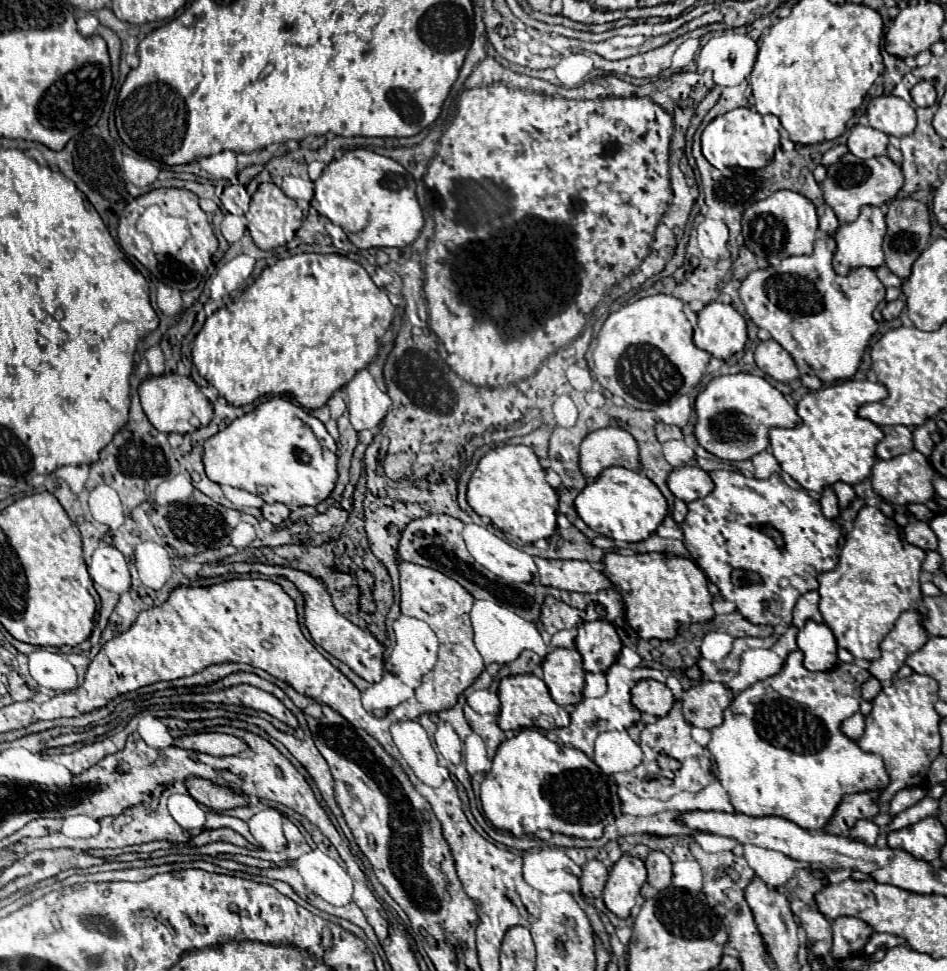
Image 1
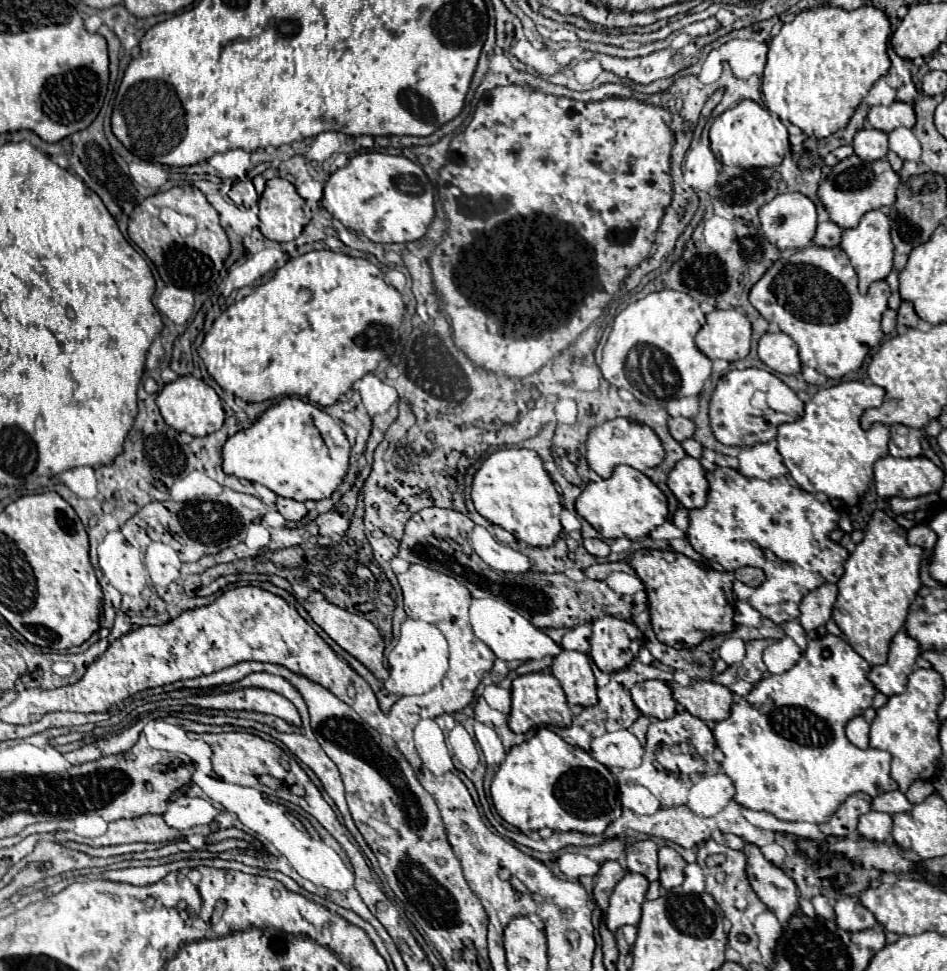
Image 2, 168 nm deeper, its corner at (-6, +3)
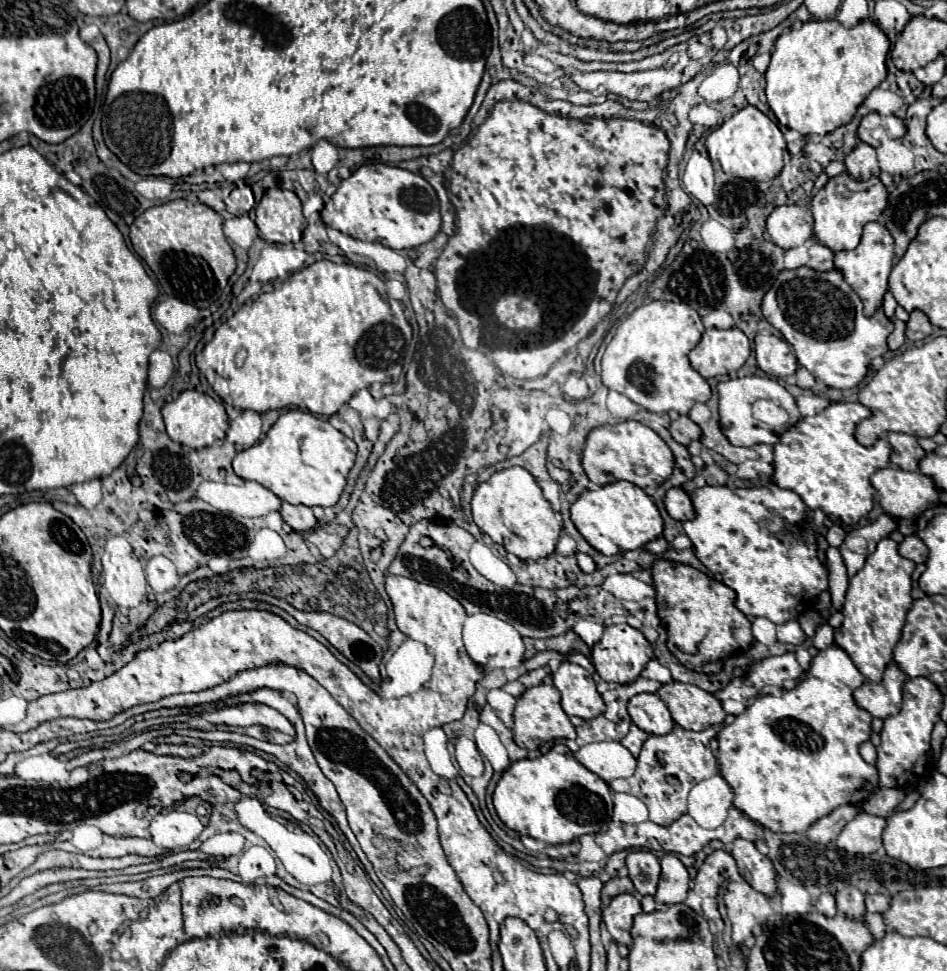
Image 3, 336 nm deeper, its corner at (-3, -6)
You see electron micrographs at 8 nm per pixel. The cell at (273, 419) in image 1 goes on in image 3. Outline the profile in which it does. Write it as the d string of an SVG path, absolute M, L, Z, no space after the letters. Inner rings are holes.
M302 410L284 412L266 436L236 454L232 468L244 480L254 480L274 492L280 500L304 506L334 506L346 486L350 468L354 466L354 440L336 432L328 420Z

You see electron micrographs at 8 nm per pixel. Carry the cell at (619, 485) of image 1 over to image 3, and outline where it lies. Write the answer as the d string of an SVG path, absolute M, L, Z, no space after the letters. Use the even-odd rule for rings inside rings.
M626 480L606 484L596 492L586 490L570 506L570 514L574 526L588 540L588 544L608 556L618 554L618 550L638 550L662 534L662 516L656 504L642 488Z

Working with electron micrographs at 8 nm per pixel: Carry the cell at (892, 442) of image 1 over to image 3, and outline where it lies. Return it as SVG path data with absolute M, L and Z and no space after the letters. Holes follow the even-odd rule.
M890 432L888 434L888 442L892 444L892 454L890 454L890 462L896 464L902 470L908 472L918 472L918 462L926 456L924 450L918 446L914 436L908 434L898 434L898 432Z

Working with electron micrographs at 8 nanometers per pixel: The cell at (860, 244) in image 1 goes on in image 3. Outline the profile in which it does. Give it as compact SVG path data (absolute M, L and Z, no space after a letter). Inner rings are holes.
M870 222L864 226L862 240L854 250L840 250L834 256L834 266L844 274L846 282L858 292L862 304L864 304L864 314L874 314L878 306L882 306L882 298L888 290L888 276L894 264L894 242L892 236L888 234L886 226L882 222Z

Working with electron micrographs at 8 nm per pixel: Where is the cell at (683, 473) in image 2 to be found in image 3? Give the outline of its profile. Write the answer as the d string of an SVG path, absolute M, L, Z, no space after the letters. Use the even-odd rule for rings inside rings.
M676 486L676 488L670 488L666 492L666 510L668 514L678 520L678 522L686 522L686 520L692 520L696 516L696 510L692 506L692 500L690 500L690 494L682 488L682 486Z

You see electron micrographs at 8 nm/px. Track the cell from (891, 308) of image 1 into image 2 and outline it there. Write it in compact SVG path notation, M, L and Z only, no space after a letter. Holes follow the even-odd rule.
M903 301L901 307L899 307L899 315L897 315L897 323L903 325L903 327L917 327L919 323L919 317L913 309L913 305L909 301Z

